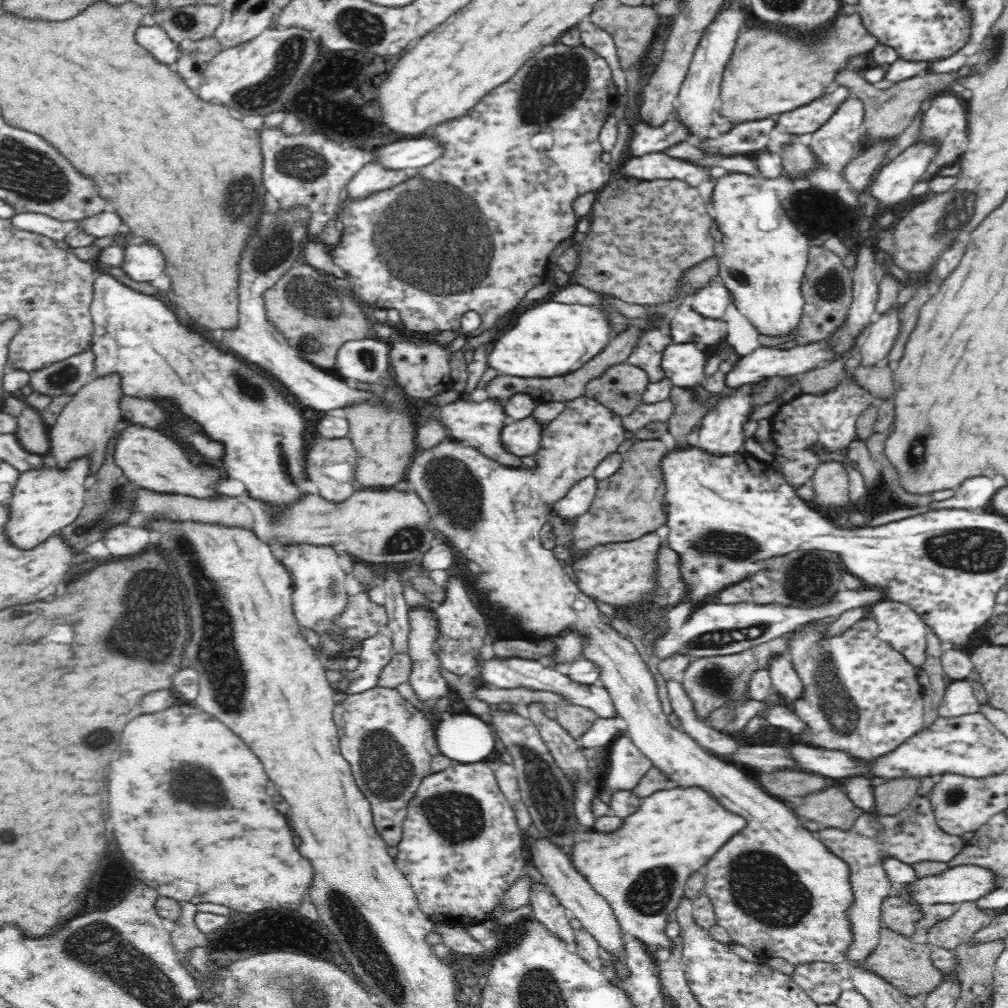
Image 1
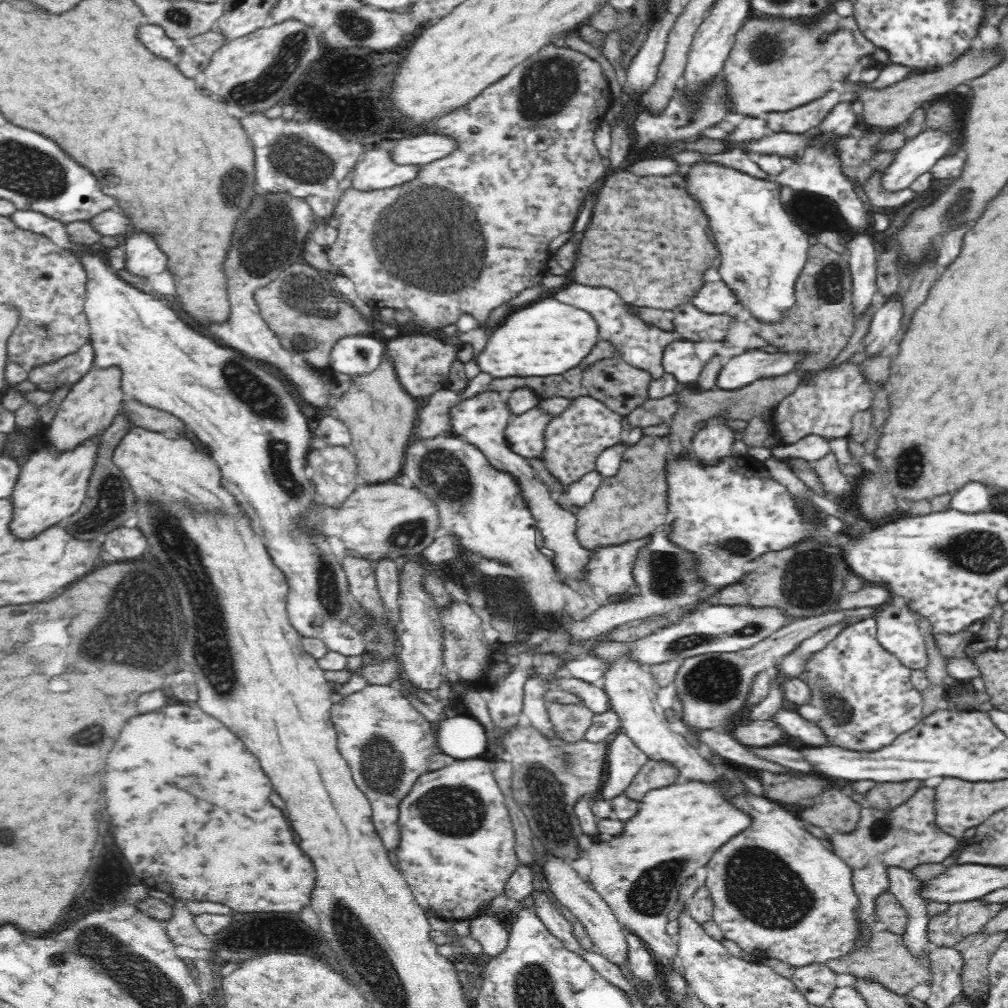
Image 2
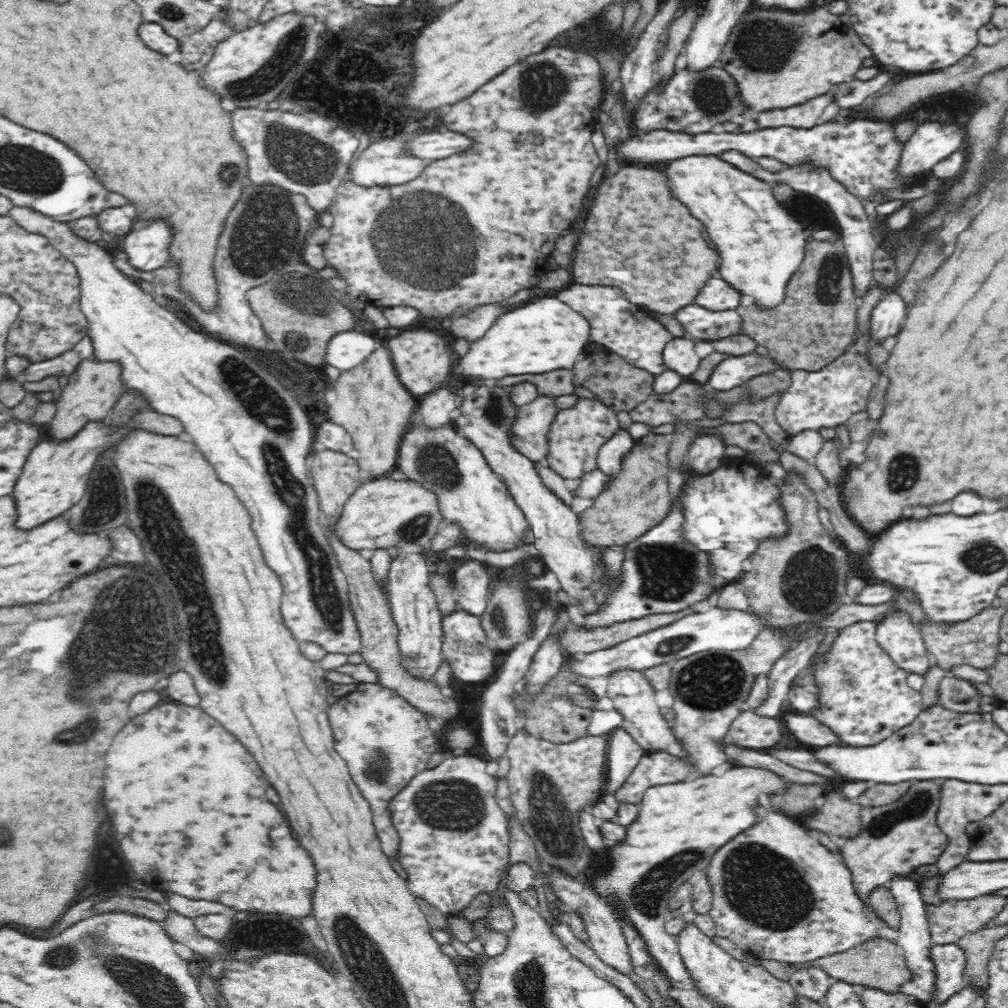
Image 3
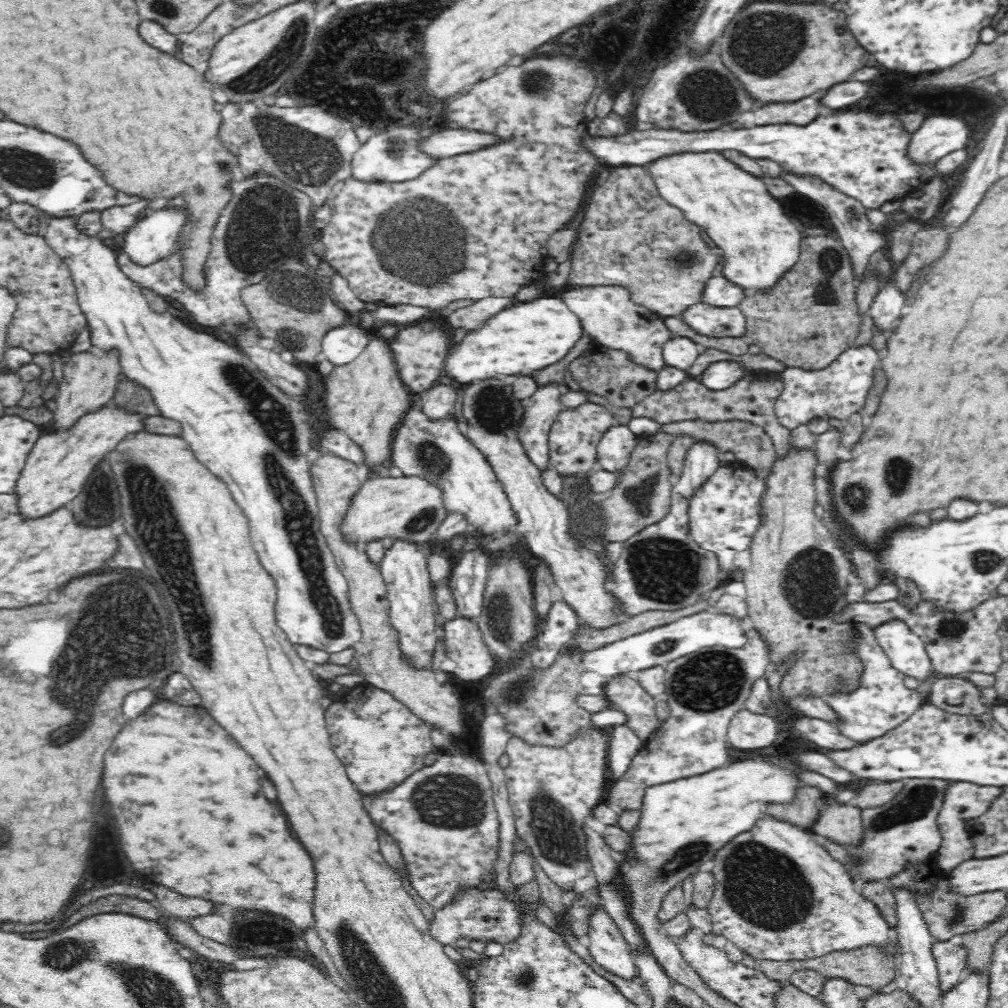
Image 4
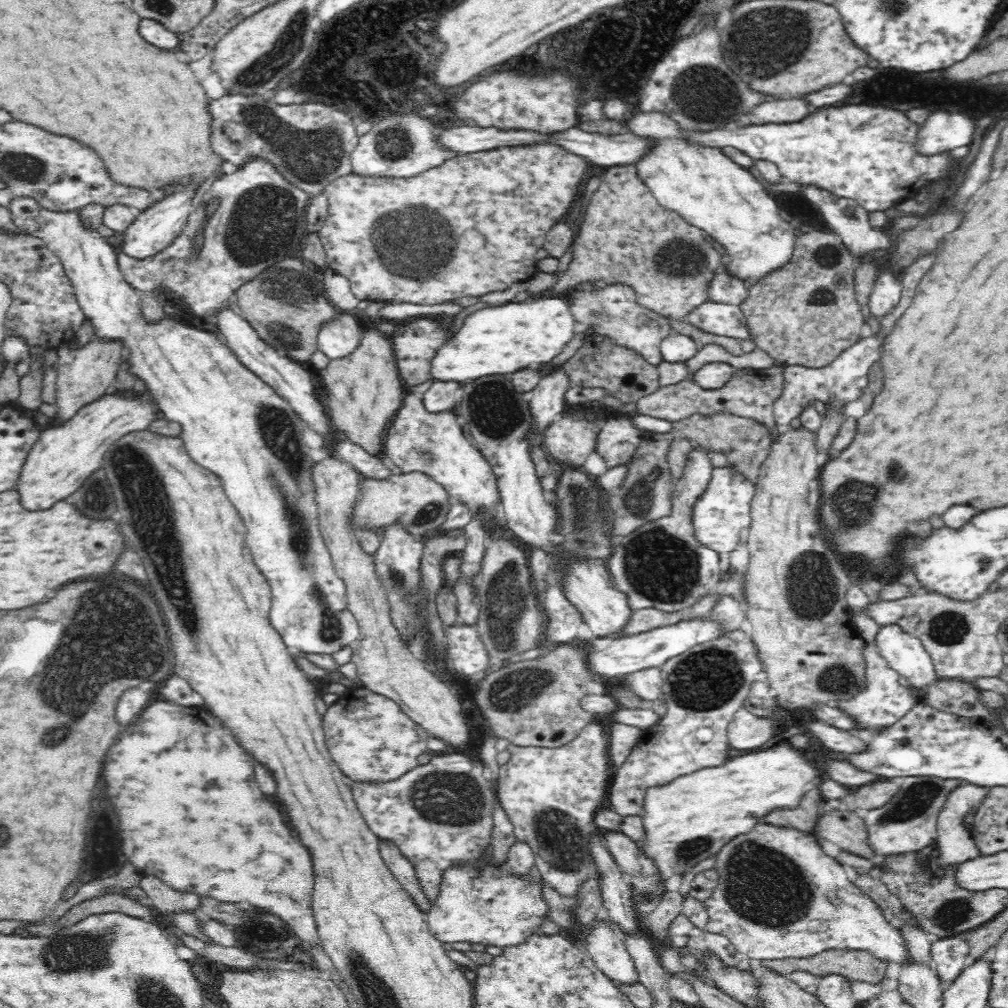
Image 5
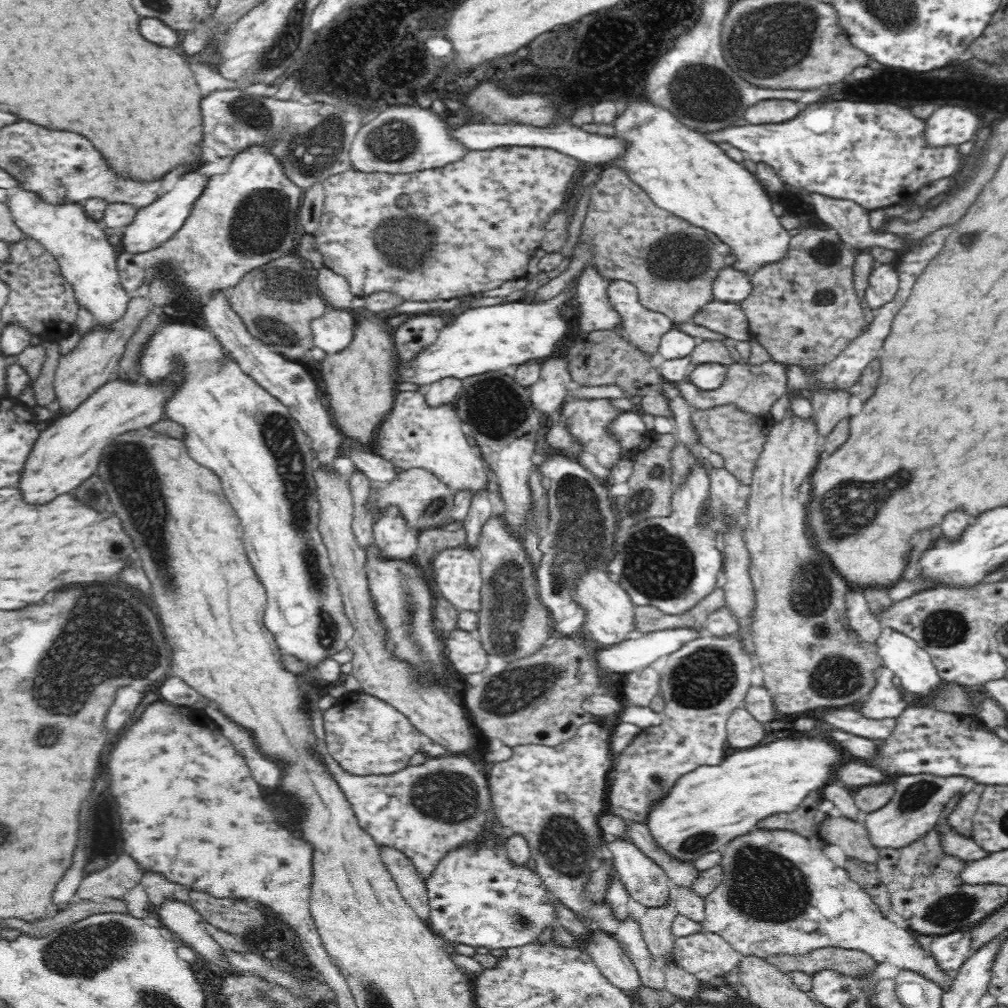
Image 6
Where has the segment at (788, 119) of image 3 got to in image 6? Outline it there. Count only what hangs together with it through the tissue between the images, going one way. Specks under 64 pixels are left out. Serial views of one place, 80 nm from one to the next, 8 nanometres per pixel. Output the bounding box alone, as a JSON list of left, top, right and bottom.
[744,100,802,124]

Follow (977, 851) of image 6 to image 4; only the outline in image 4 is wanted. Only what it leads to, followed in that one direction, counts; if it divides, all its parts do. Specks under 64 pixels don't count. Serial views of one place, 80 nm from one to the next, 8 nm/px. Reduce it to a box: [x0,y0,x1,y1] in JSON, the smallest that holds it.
[934,781,1004,872]

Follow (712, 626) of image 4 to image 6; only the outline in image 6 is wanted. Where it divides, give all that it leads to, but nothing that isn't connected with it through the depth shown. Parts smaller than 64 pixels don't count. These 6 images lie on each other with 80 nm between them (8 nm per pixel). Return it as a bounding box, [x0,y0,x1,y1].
[594,626,702,675]

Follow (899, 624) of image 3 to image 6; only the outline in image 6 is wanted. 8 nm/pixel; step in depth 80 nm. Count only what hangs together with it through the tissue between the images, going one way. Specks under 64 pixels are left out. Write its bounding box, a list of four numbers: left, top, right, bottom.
[874,627,944,696]

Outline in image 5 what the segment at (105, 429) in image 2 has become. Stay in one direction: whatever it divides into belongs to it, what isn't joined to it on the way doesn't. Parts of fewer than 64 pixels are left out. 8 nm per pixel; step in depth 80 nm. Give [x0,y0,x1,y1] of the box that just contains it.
[55,338,124,423]

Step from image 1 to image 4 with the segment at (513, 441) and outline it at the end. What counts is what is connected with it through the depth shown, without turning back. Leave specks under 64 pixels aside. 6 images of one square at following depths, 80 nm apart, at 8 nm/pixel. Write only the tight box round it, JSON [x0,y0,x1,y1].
[517,383,568,471]

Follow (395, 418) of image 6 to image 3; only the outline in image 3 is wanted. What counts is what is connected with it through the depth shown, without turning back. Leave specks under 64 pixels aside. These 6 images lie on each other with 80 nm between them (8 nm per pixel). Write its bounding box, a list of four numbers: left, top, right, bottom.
[397,424,529,552]

